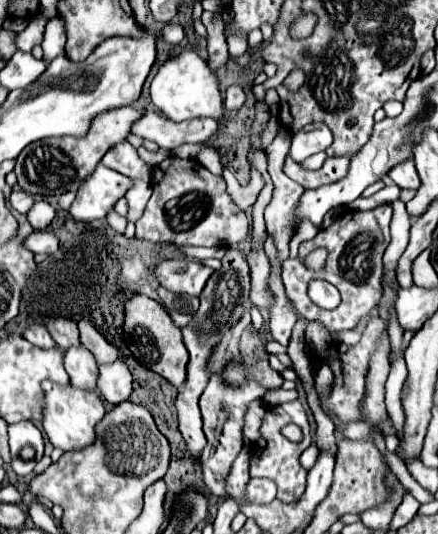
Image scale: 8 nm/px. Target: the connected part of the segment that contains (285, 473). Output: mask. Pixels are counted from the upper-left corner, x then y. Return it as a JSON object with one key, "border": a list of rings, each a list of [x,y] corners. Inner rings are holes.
{"border":[[[291,400],[279,406],[267,406],[261,424],[261,442],[257,450],[251,454],[251,476],[259,478],[271,478],[277,484],[277,498],[281,502],[293,502],[301,492],[305,492],[305,480],[307,480],[307,470],[299,464],[301,452],[311,444],[311,426],[307,420],[307,412],[299,400]],[[287,424],[297,424],[303,430],[303,440],[301,442],[291,442],[281,434],[281,428]]]}

